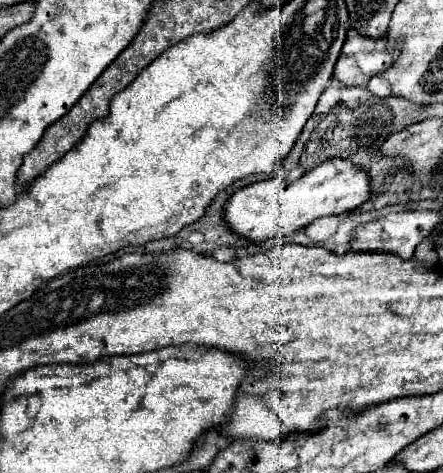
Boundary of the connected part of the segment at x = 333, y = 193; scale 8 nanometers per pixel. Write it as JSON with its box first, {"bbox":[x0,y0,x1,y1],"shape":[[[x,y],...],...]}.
{"bbox":[224,160,368,242],"shape":[[[328,160],[294,182],[268,178],[236,190],[224,206],[224,224],[248,242],[264,242],[276,236],[288,236],[304,230],[322,216],[344,214],[368,200],[368,176],[346,160]]]}

